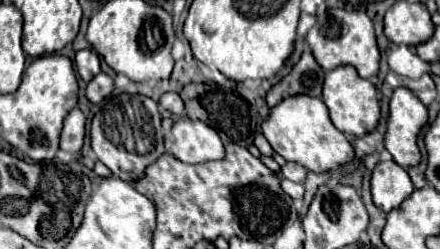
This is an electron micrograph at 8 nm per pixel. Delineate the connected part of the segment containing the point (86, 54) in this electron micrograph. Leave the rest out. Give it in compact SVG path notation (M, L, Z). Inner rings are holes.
M82 49L82 51L78 51L74 63L76 63L78 75L86 83L92 81L92 77L100 73L100 57L98 57L98 53L94 49Z

